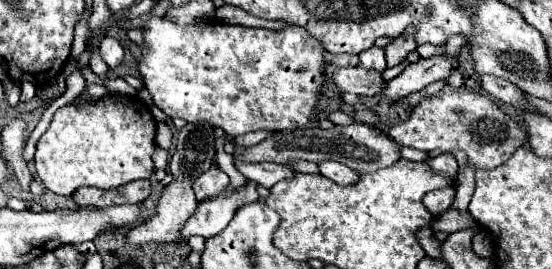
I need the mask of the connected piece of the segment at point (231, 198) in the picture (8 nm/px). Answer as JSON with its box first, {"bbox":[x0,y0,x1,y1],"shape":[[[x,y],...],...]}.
{"bbox":[181,181,259,241],"shape":[[[247,181],[247,185],[243,189],[237,189],[225,197],[221,195],[221,197],[207,199],[207,201],[199,203],[197,213],[185,223],[185,227],[181,231],[181,241],[189,239],[193,235],[201,235],[205,239],[217,235],[233,219],[239,205],[253,203],[257,199],[259,199],[257,185],[253,181]]]}

